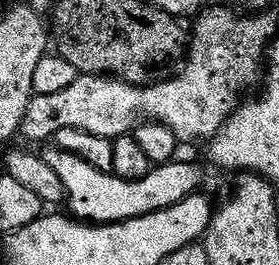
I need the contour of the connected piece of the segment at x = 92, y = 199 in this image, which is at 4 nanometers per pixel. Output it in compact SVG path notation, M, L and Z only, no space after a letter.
M45 150L43 157L62 181L67 210L75 218L93 225L121 223L161 211L170 205L178 205L178 201L197 194L203 188L200 186L204 183L204 171L196 163L161 163L153 166L152 172L142 181L122 181L114 174L94 169L94 165L82 161L77 155L51 150Z

